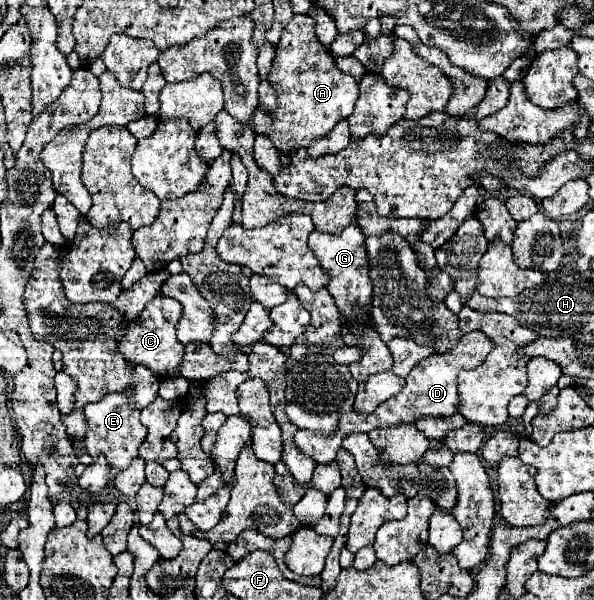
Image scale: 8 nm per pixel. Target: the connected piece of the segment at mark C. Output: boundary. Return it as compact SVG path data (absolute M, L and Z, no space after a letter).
M156 297L156 301L150 301L140 317L136 321L130 321L128 333L122 337L118 345L118 353L126 357L132 365L144 365L148 367L158 379L170 379L178 377L178 367L184 357L184 345L176 339L176 323L182 317L182 305L176 299L168 297Z

